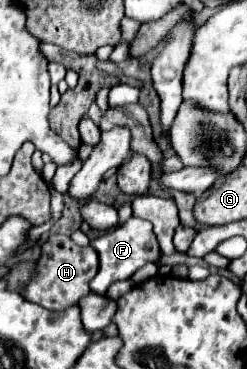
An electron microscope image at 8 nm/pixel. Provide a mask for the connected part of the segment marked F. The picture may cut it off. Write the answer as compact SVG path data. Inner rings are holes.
M131 216L119 228L109 230L109 232L97 236L95 240L91 240L91 246L99 254L99 272L91 280L91 292L95 292L95 294L105 294L107 288L117 280L129 280L135 274L135 270L139 270L147 262L155 262L161 254L159 246L157 246L157 238L151 228L151 222L135 218L135 216Z

